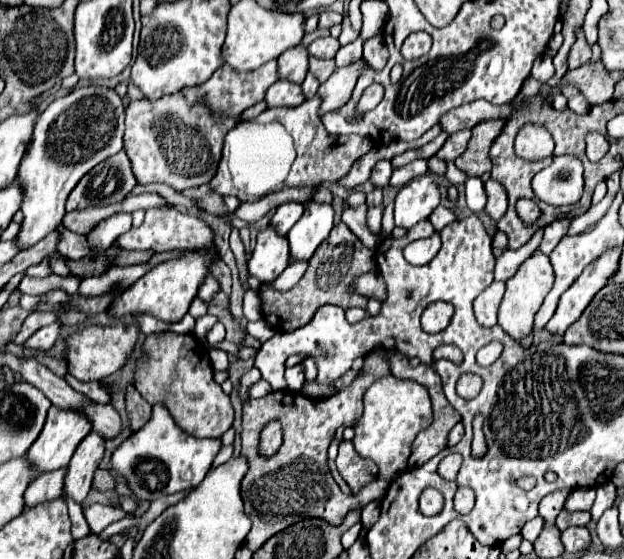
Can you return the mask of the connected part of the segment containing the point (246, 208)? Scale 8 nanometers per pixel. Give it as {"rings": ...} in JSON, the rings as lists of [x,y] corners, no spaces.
{"rings":[[[282,189],[282,191],[274,191],[258,201],[252,203],[240,203],[238,209],[234,211],[236,217],[244,219],[246,223],[254,223],[258,219],[262,219],[270,209],[276,209],[282,203],[288,201],[298,201],[298,203],[306,203],[312,197],[314,189]]]}

